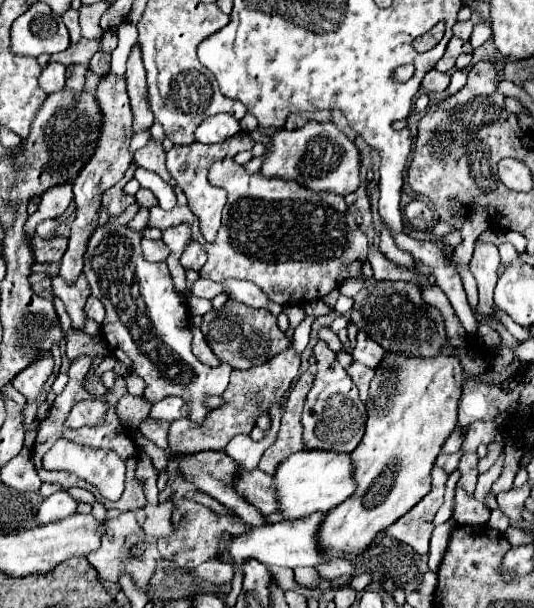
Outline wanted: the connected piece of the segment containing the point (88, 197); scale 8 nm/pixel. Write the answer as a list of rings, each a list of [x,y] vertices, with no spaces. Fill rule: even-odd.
[[[107,72],[97,88],[97,104],[99,110],[103,112],[103,124],[99,130],[99,144],[95,146],[95,152],[91,160],[83,166],[83,172],[79,172],[77,180],[73,182],[73,194],[75,194],[75,204],[77,204],[77,214],[71,224],[71,236],[69,236],[69,248],[61,258],[61,270],[59,274],[67,280],[73,282],[81,270],[83,270],[83,252],[87,252],[87,238],[91,238],[91,232],[95,232],[95,224],[99,224],[99,208],[101,208],[101,196],[105,190],[115,186],[129,164],[133,162],[129,144],[131,144],[131,104],[127,96],[127,82],[125,78],[119,78],[111,72]],[[129,132],[129,140],[127,140]]]

